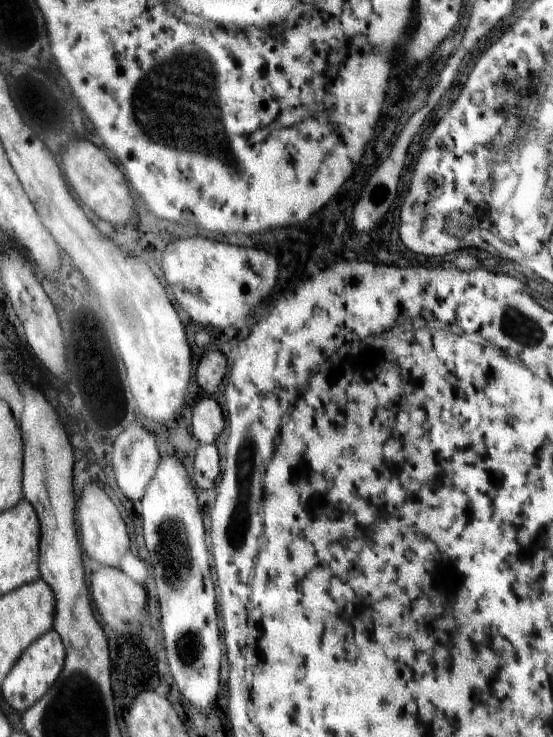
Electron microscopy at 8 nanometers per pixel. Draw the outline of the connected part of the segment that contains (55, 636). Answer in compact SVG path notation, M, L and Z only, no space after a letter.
M52 628L46 634L37 638L16 661L12 670L1 684L4 698L8 704L23 713L30 707L34 707L40 698L48 692L48 688L58 680L65 663L66 650L60 635Z

